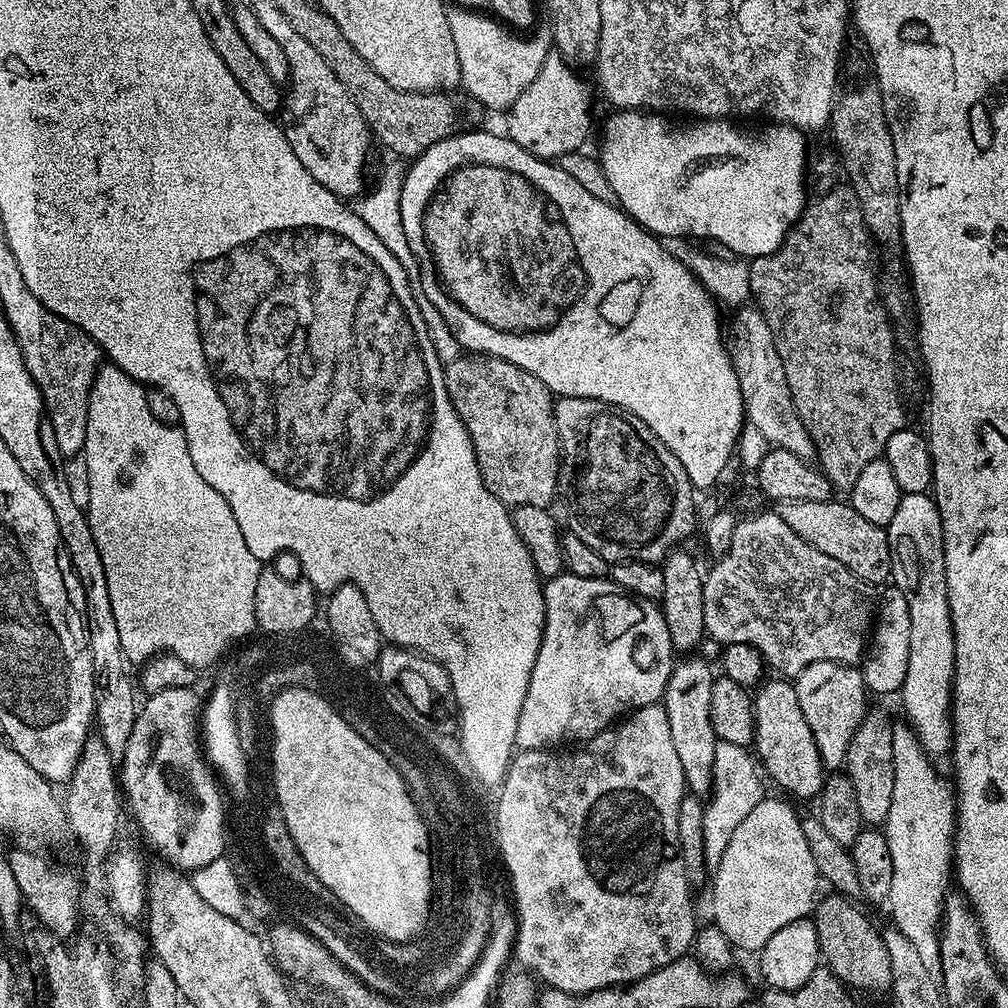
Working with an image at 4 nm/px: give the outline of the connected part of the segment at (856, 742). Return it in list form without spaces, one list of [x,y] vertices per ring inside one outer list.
[[[873,707],[864,716],[854,738],[850,742],[846,775],[854,782],[857,792],[858,810],[862,810],[865,825],[880,826],[890,814],[890,797],[894,794],[894,720],[882,709]]]

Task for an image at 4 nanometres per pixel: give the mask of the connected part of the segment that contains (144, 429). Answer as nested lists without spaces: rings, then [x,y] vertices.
[[[111,362],[101,363],[100,367],[96,369],[96,377],[92,383],[92,389],[88,395],[88,413],[86,414],[86,442],[84,443],[84,450],[82,453],[82,461],[84,460],[84,472],[88,475],[88,504],[86,500],[86,511],[88,513],[88,521],[92,527],[94,534],[94,542],[98,542],[98,554],[102,554],[102,566],[106,570],[106,582],[110,586],[110,606],[114,606],[114,618],[118,621],[118,638],[122,638],[122,650],[124,651],[125,661],[129,665],[137,664],[143,665],[145,662],[161,655],[165,650],[171,650],[176,654],[188,654],[184,652],[196,652],[200,648],[200,664],[201,669],[208,668],[211,664],[219,665],[225,659],[227,650],[231,644],[233,646],[244,642],[248,637],[255,632],[254,626],[254,590],[258,590],[258,574],[262,567],[261,557],[250,554],[250,546],[246,546],[246,538],[242,538],[242,530],[238,530],[238,518],[234,518],[234,510],[230,510],[230,506],[226,502],[226,498],[222,498],[222,494],[218,494],[218,490],[214,490],[214,486],[210,486],[210,482],[206,482],[206,478],[202,478],[202,474],[198,474],[197,468],[194,467],[193,460],[190,459],[190,450],[186,442],[186,434],[184,429],[175,424],[163,424],[150,412],[150,407],[147,406],[147,394],[145,392],[145,385],[141,384],[139,380],[135,380],[130,374],[126,374],[121,370],[117,364]]]

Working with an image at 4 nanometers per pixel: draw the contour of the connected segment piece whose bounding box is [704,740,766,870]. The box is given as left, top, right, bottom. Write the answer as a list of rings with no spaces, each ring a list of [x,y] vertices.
[[[719,741],[714,750],[714,770],[714,791],[704,805],[704,863],[712,870],[722,862],[722,854],[726,854],[734,830],[742,826],[746,814],[750,814],[750,810],[754,810],[754,806],[766,796],[764,784],[760,781],[761,769],[749,749],[734,746],[734,742]]]

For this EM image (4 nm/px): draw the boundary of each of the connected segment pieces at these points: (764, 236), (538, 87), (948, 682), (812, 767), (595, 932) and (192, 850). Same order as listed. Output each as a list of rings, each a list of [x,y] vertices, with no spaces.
[[[616,110],[613,116],[604,124],[604,137],[600,140],[600,152],[598,159],[600,168],[604,171],[606,182],[610,182],[610,190],[616,195],[615,203],[623,208],[633,220],[637,220],[642,227],[647,228],[653,236],[663,238],[666,236],[683,236],[700,240],[713,240],[716,246],[728,248],[737,257],[755,258],[757,256],[769,256],[786,238],[786,234],[796,223],[796,220],[804,213],[806,199],[804,200],[804,167],[809,167],[808,144],[805,133],[798,128],[791,128],[788,124],[769,123],[769,128],[760,128],[757,132],[751,132],[748,128],[739,128],[739,123],[729,122],[724,118],[700,118],[696,124],[675,124],[672,119],[664,114],[657,114],[652,110]]]
[[[560,52],[549,53],[536,78],[507,111],[504,130],[510,140],[540,159],[551,160],[584,146],[590,130],[590,90],[575,72]]]
[[[928,492],[918,494],[903,494],[898,502],[898,510],[894,510],[894,518],[886,526],[888,541],[890,542],[890,554],[892,555],[892,575],[891,583],[900,588],[902,594],[906,596],[907,605],[910,608],[910,656],[909,666],[906,669],[906,678],[902,687],[904,694],[904,710],[908,714],[907,723],[916,731],[916,737],[920,740],[920,745],[928,753],[929,757],[937,758],[949,751],[952,747],[952,679],[956,669],[956,655],[954,654],[954,626],[950,618],[950,598],[948,597],[948,587],[946,586],[946,558],[944,557],[944,531],[942,530],[942,518],[938,514],[938,506],[935,499]]]
[[[788,678],[772,679],[776,680],[765,679],[754,692],[755,755],[763,771],[767,775],[769,772],[773,782],[785,788],[789,797],[801,796],[804,800],[811,796],[812,799],[819,797],[824,789],[826,769],[818,754],[818,742],[814,742],[814,734],[810,734],[810,726],[806,723],[806,714],[802,714],[802,706],[798,703],[796,685]]]
[[[663,703],[637,708],[635,712],[605,728],[591,740],[583,741],[579,747],[584,751],[584,756],[566,760],[550,758],[550,750],[520,750],[513,755],[504,780],[520,780],[520,786],[499,785],[494,840],[503,841],[504,853],[509,867],[512,868],[510,896],[516,899],[516,960],[524,967],[521,969],[527,970],[537,981],[545,980],[543,983],[549,988],[584,996],[594,990],[633,984],[638,978],[646,978],[646,974],[674,962],[679,956],[689,955],[696,939],[698,923],[696,924],[696,912],[692,909],[694,888],[688,883],[688,871],[684,865],[684,855],[680,852],[678,838],[678,806],[686,795],[682,758],[678,758],[674,750],[674,738],[670,738],[670,718],[666,716]]]
[[[162,688],[151,693],[152,697],[149,698],[148,701],[143,701],[142,707],[136,713],[136,721],[134,722],[134,730],[130,734],[130,742],[126,746],[126,754],[124,755],[122,763],[119,765],[118,768],[118,784],[119,787],[122,789],[122,796],[123,799],[126,801],[126,808],[132,811],[132,816],[136,819],[136,824],[140,827],[140,832],[142,835],[145,836],[146,839],[149,840],[150,843],[153,844],[154,847],[157,848],[158,851],[161,852],[162,855],[165,856],[167,863],[171,865],[173,868],[179,868],[181,870],[195,870],[201,868],[202,866],[206,866],[210,862],[214,862],[218,859],[220,855],[224,852],[224,844],[226,839],[226,831],[224,832],[224,804],[226,808],[226,800],[220,797],[220,790],[222,794],[221,785],[218,783],[217,777],[214,775],[213,769],[210,767],[208,760],[205,759],[205,749],[202,747],[202,737],[201,737],[201,725],[198,721],[201,719],[202,716],[202,700],[199,700],[198,697],[195,696],[195,691],[192,688]]]

